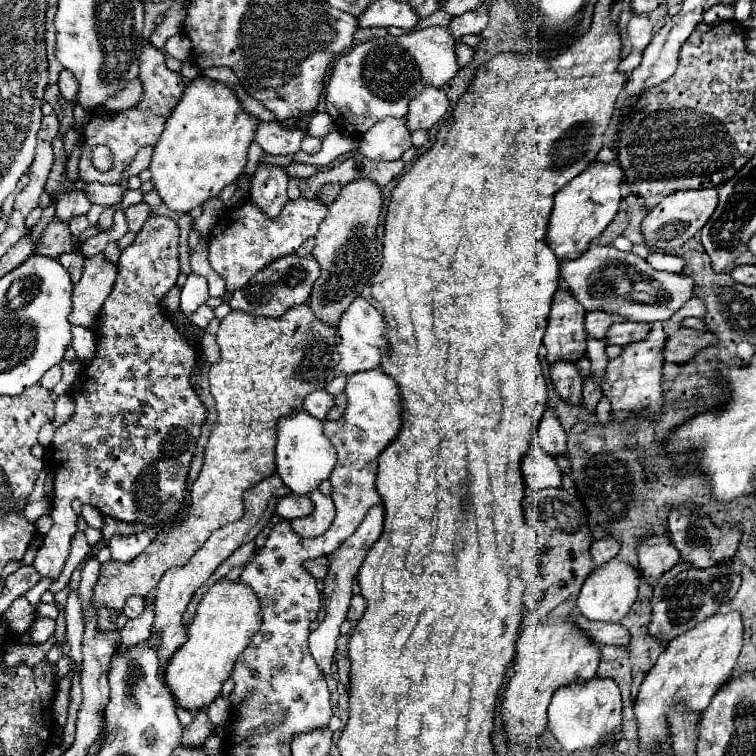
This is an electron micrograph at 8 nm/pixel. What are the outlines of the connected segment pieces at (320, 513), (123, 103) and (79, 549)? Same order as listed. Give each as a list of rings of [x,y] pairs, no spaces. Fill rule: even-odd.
[[[314,490],[310,494],[310,500],[314,502],[314,512],[306,518],[298,518],[292,522],[294,532],[302,538],[316,538],[324,534],[334,520],[334,504],[330,496],[324,496],[320,490]]]
[[[136,78],[122,92],[118,92],[118,96],[110,96],[110,100],[104,104],[104,108],[110,112],[118,112],[118,110],[136,106],[140,100],[142,100],[142,82],[140,82],[140,78]]]
[[[76,532],[74,534],[74,538],[72,538],[72,552],[70,552],[70,556],[68,556],[68,560],[66,560],[66,566],[62,568],[62,574],[58,576],[58,580],[52,580],[52,592],[56,594],[58,590],[62,590],[62,588],[66,588],[66,584],[70,582],[70,576],[72,576],[72,572],[76,570],[76,568],[80,568],[80,564],[88,558],[88,554],[90,554],[90,546],[88,546],[88,542],[86,542],[86,536],[82,534],[82,532]]]

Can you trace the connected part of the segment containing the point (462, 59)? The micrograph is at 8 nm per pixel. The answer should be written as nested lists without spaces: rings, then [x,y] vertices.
[[[456,42],[456,46],[454,46],[454,50],[456,50],[456,58],[458,58],[458,64],[460,66],[466,66],[470,60],[472,60],[472,48],[470,46],[466,46],[466,44],[462,44],[462,42]]]

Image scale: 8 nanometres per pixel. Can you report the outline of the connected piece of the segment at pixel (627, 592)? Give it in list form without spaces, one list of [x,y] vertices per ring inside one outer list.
[[[612,558],[610,562],[598,566],[590,576],[588,580],[584,582],[582,586],[582,592],[576,600],[576,606],[578,610],[588,618],[588,620],[600,620],[600,622],[620,622],[628,610],[632,608],[632,604],[636,602],[636,596],[638,596],[638,584],[640,584],[640,572],[622,562],[622,560],[616,560]]]

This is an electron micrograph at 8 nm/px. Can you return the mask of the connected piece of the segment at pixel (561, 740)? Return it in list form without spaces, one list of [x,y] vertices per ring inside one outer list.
[[[594,676],[590,680],[578,680],[578,684],[566,684],[554,692],[554,700],[548,708],[548,730],[556,744],[566,752],[598,746],[606,734],[622,730],[620,722],[622,698],[618,684],[612,678]]]

